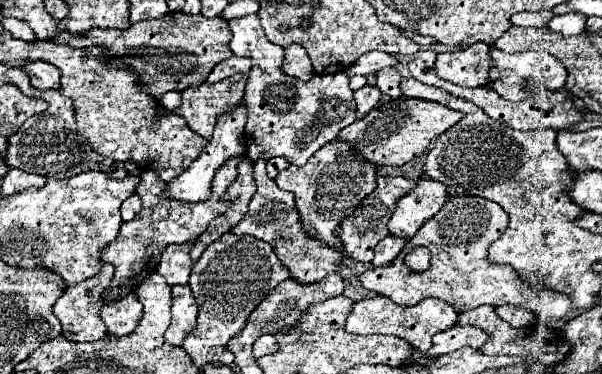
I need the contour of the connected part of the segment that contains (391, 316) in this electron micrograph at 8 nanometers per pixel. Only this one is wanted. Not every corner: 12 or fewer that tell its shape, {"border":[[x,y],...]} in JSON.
{"border":[[438,298],[354,302],[350,334],[392,334],[426,352],[458,320]]}

